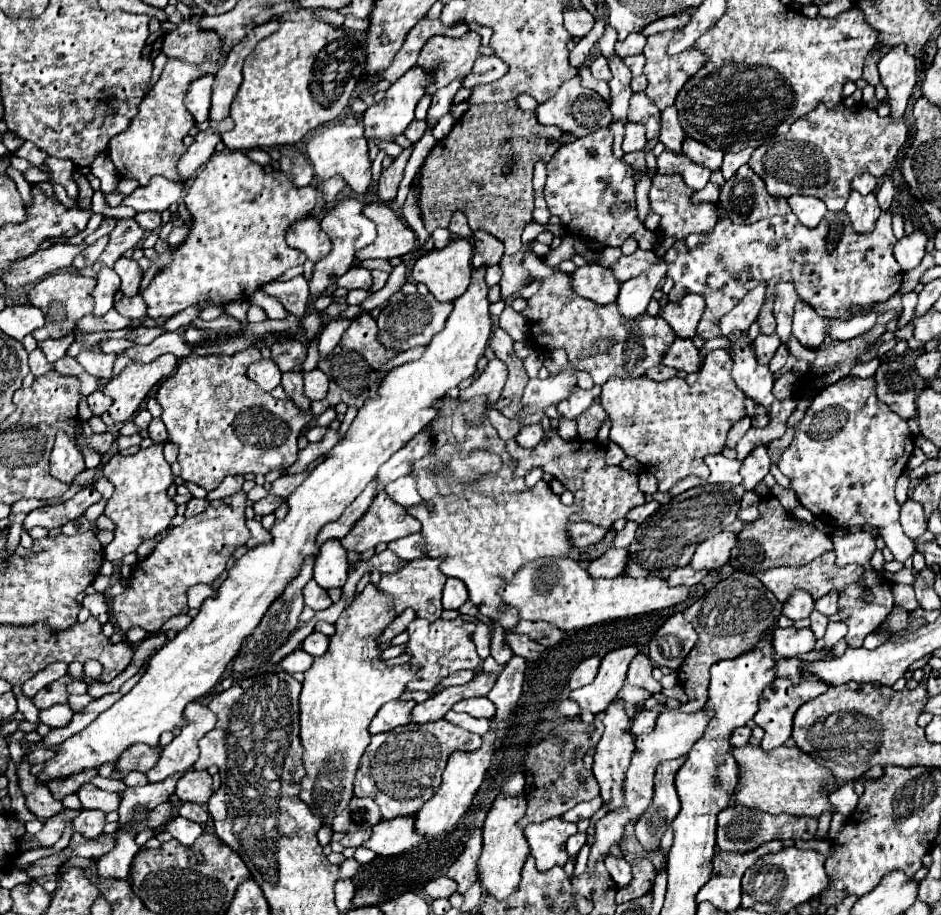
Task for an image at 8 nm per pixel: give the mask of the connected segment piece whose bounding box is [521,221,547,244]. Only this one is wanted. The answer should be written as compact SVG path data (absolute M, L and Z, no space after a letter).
M531 221L529 224L525 226L525 229L522 233L521 240L522 243L528 243L533 241L533 239L537 238L537 235L539 233L542 233L543 231L547 231L547 229L534 221Z

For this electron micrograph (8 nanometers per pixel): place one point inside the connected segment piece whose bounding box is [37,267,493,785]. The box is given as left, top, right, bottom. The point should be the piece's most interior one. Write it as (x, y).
(186, 668)

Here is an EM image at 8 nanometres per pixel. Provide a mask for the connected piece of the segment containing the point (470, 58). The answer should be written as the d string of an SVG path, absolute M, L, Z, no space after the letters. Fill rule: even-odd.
M475 31L465 33L459 39L449 39L449 37L431 37L417 61L419 67L435 69L431 71L435 75L435 87L445 87L449 85L457 75L465 77L471 69L475 59L479 57L479 45L481 37Z

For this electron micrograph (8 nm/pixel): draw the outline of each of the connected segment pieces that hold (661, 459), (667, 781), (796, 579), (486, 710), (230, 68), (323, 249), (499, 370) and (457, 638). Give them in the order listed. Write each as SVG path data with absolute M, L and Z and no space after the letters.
M717 349L705 357L701 373L691 387L685 379L677 377L665 383L647 377L611 377L601 393L601 405L611 417L609 441L617 443L625 455L635 457L653 473L663 493L689 475L697 475L699 479L709 477L703 457L723 451L727 431L745 413L743 399L745 393L731 379L731 357L725 349Z
M685 755L671 759L671 761L663 761L657 767L653 803L649 805L649 809L641 815L641 819L635 825L637 839L641 841L641 845L645 845L649 849L659 845L665 829L673 823L677 811L681 809L673 781L675 781L675 773L683 765L683 761L685 761Z
M825 553L825 557L817 557L817 561L811 561L811 565L803 565L803 567L775 567L769 571L757 571L755 577L781 601L785 603L789 593L793 593L793 589L805 589L811 593L813 599L819 599L823 595L827 595L829 591L837 589L841 591L845 585L849 583L857 583L863 575L863 567L861 565L847 565L847 567L837 567L835 565L835 553Z
M473 697L473 699L463 699L463 701L455 703L453 711L465 711L471 717L491 719L495 715L495 705L487 697Z
M267 21L263 25L257 25L253 31L247 33L247 37L243 41L239 41L225 57L223 67L217 71L215 75L215 83L213 83L213 105L211 105L211 121L221 121L225 117L229 117L229 107L233 103L233 97L243 81L241 75L241 67L245 57L255 49L255 45L273 35L279 29L279 21Z
M303 217L295 221L285 233L287 245L303 251L309 261L317 263L331 251L331 239L321 231L321 225L315 217Z
M493 359L493 361L489 361L485 371L477 377L477 381L471 387L461 389L459 399L465 401L465 399L471 399L471 397L483 395L483 397L487 397L487 403L493 405L503 391L505 379L507 379L507 365L499 359Z
M461 617L453 619L453 621L445 621L445 619L437 619L433 623L425 621L425 619L415 619L409 623L409 641L407 641L407 653L411 655L411 665L413 669L417 669L415 679L409 685L421 685L421 691L431 693L435 689L435 685L461 669L477 669L479 667L479 655L475 651L475 643L471 639L475 631L473 623L463 621Z

